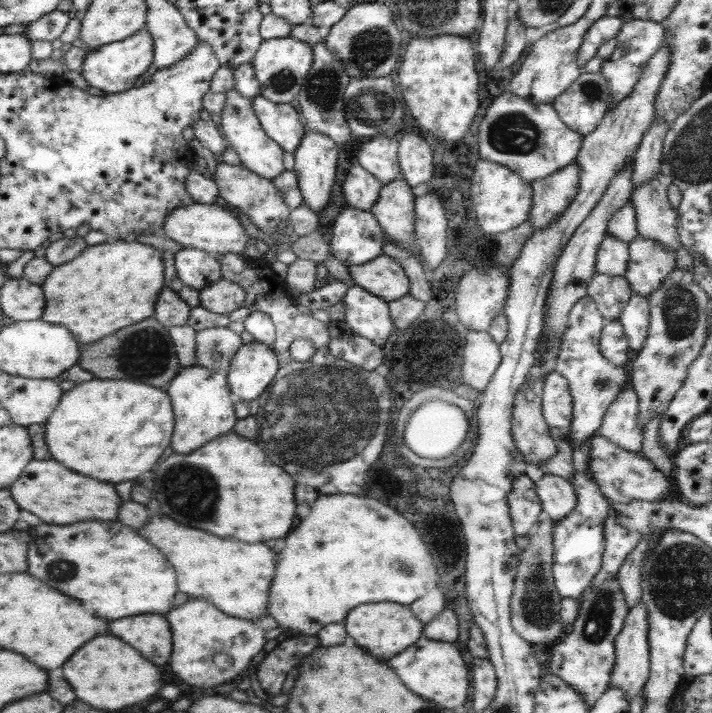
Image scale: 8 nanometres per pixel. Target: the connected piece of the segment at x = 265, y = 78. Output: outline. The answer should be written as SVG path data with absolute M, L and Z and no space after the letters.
M290 36L262 40L252 60L254 74L260 83L259 94L272 102L289 103L305 84L312 60L314 60L312 47L297 38Z

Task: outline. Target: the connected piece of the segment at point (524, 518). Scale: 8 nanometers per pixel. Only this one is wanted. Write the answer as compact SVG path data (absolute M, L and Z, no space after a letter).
M525 472L512 480L512 490L507 494L507 501L510 505L514 536L528 535L544 517L534 481Z

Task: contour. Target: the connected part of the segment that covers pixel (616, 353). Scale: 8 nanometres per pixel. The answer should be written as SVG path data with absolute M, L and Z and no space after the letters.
M619 320L606 321L602 329L599 347L602 355L613 365L626 367L632 349L628 345L628 337L624 335L624 327Z

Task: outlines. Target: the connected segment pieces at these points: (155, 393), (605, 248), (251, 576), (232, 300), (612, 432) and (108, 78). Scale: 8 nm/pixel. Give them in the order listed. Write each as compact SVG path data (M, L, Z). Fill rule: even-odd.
M96 377L74 384L70 390L62 392L58 404L44 422L48 449L60 464L84 476L108 482L134 480L144 472L150 472L170 446L174 432L174 408L165 389L152 388L152 385L134 380L100 380ZM146 422L160 426L164 438L154 446L134 446L132 434L144 428Z
M607 233L598 249L595 271L612 277L623 277L629 258L629 243Z
M164 514L152 516L152 522L138 532L156 544L174 564L180 592L185 592L190 598L211 602L226 615L249 622L257 622L258 618L269 614L268 594L276 576L276 552L272 552L266 544L224 540L202 530L180 526Z
M220 279L199 290L200 306L216 314L229 315L245 304L246 291L236 281Z
M626 388L616 396L596 434L640 457L643 428L639 424L638 397L633 389Z
M140 29L124 40L104 44L92 51L86 51L83 60L82 76L90 86L104 93L118 93L134 87L139 76L148 73L153 62L154 39L148 29Z

